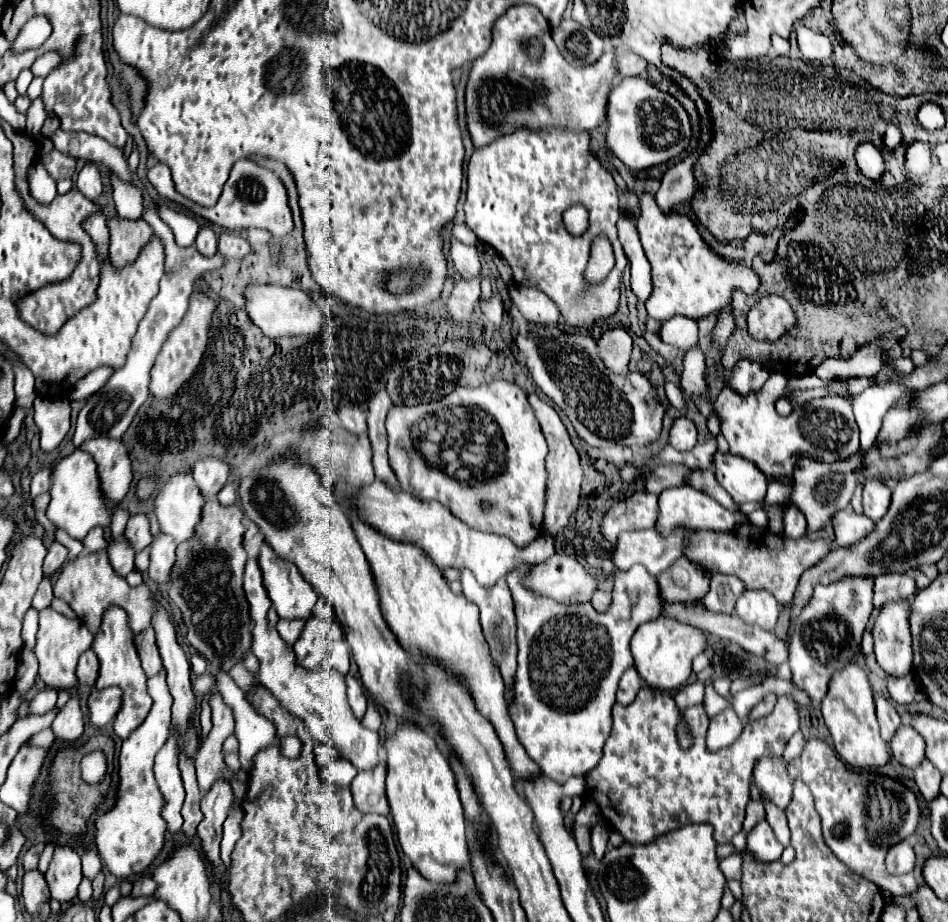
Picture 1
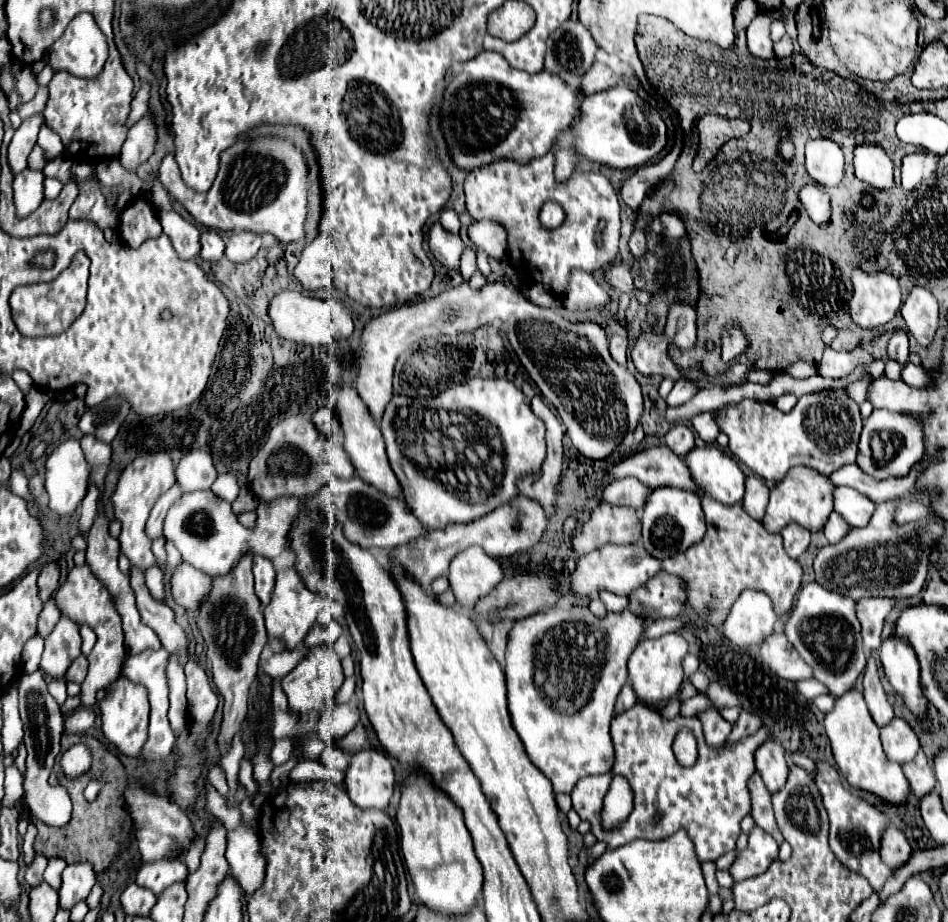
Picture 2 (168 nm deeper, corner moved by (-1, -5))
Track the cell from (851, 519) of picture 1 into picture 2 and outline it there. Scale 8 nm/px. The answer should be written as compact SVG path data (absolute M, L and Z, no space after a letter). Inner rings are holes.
M831 513L829 519L827 519L827 525L823 527L823 533L825 533L827 541L829 543L839 543L847 535L845 531L849 531L847 521L839 513Z

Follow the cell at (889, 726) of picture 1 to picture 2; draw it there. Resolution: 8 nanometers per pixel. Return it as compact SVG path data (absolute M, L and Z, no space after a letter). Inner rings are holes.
M867 657L867 667L865 667L865 675L863 675L863 695L865 695L865 701L869 705L869 713L879 727L887 725L895 717L893 707L889 705L887 695L881 687L877 661L873 657Z

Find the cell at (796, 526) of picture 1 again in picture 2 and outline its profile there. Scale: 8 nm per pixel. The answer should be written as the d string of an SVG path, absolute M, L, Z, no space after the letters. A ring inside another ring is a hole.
M797 523L787 525L787 527L781 531L781 535L783 535L783 547L785 547L785 551L787 551L789 557L799 559L799 557L807 551L811 533L809 533L807 529L803 529L801 525L797 525Z

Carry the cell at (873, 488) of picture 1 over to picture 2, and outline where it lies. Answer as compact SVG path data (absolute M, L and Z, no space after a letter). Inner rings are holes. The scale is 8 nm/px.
M835 487L833 507L851 527L865 527L875 511L873 501L849 487Z

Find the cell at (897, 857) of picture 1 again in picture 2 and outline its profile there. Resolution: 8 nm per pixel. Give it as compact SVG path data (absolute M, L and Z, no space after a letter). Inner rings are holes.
M889 825L881 835L881 861L891 869L897 869L903 863L907 863L909 857L911 857L909 841L897 827Z

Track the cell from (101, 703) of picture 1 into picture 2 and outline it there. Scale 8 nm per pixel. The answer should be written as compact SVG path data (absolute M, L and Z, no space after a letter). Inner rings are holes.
M75 709L65 717L65 733L85 733L95 721L95 713L91 709Z

